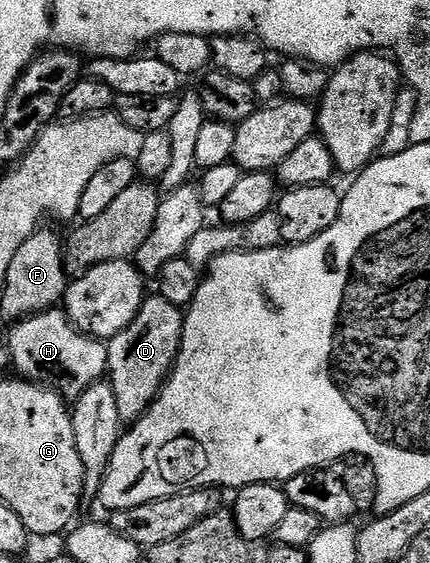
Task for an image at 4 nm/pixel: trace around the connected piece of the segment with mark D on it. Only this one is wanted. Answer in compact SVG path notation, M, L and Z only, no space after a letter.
M153 293L146 298L145 304L141 306L135 317L135 321L131 321L131 325L127 325L127 329L120 331L114 339L108 340L108 374L111 376L112 385L116 389L122 420L136 421L140 419L157 399L157 396L160 395L162 389L165 388L170 375L173 374L173 368L178 366L183 350L185 316L186 312L169 301L167 297L163 297L159 293Z

